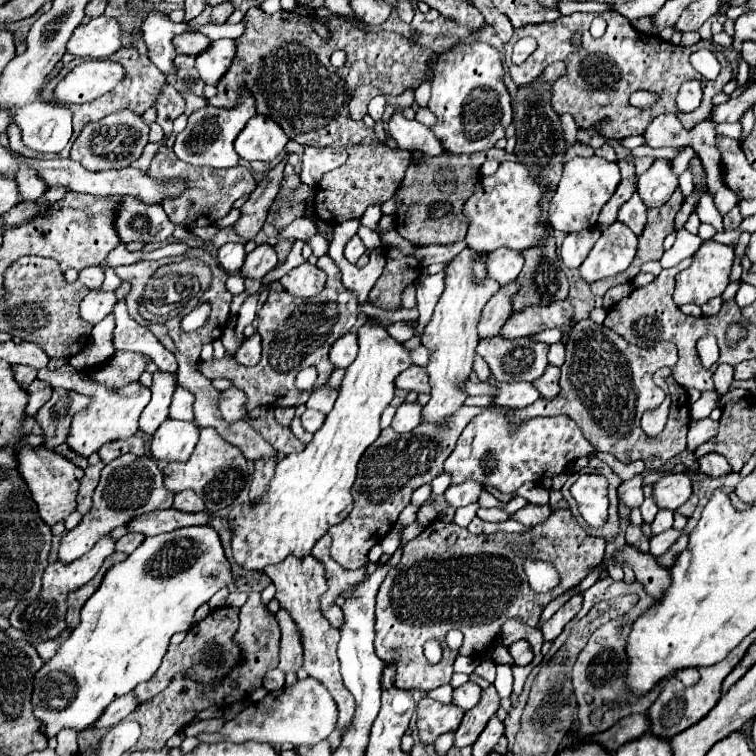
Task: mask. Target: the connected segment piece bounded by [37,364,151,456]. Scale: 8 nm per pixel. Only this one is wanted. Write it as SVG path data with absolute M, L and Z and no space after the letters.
M67 364L61 370L39 370L37 374L41 380L49 382L51 386L63 386L67 390L75 390L81 394L91 396L91 404L81 410L79 414L73 416L71 428L69 428L69 436L67 436L67 444L79 452L81 456L89 456L93 452L99 450L101 444L111 442L111 440L119 440L119 438L129 438L139 430L139 416L143 412L143 408L147 406L147 402L151 400L151 390L147 386L143 386L141 382L129 382L121 388L107 388L101 382L93 382L91 378L83 378L85 374L77 368L73 368L71 364Z

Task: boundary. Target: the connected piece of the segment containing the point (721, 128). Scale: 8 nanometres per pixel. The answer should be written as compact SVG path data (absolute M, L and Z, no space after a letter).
M719 124L717 126L717 134L721 136L729 136L729 138L739 138L743 132L741 124Z

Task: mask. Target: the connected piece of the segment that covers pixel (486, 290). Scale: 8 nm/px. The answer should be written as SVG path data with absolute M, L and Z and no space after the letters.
M469 246L457 254L445 272L445 292L441 294L433 318L423 330L423 346L433 350L431 362L427 366L429 374L429 384L431 384L431 400L423 406L423 424L435 424L443 426L467 400L465 392L465 382L473 374L473 362L475 362L475 346L479 344L479 334L477 334L477 322L481 308L485 302L499 290L499 282L493 278L483 278L481 282L475 282L473 266L475 262L485 264L489 252L477 252L469 250Z

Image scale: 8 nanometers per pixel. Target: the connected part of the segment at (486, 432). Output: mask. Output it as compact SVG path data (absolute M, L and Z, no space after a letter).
M491 406L465 426L455 450L445 460L445 474L451 476L451 484L477 480L489 482L491 488L511 494L525 482L545 480L561 474L575 458L591 452L591 442L583 438L577 424L567 416L537 416L523 420L517 430L511 430L507 410L503 406Z

